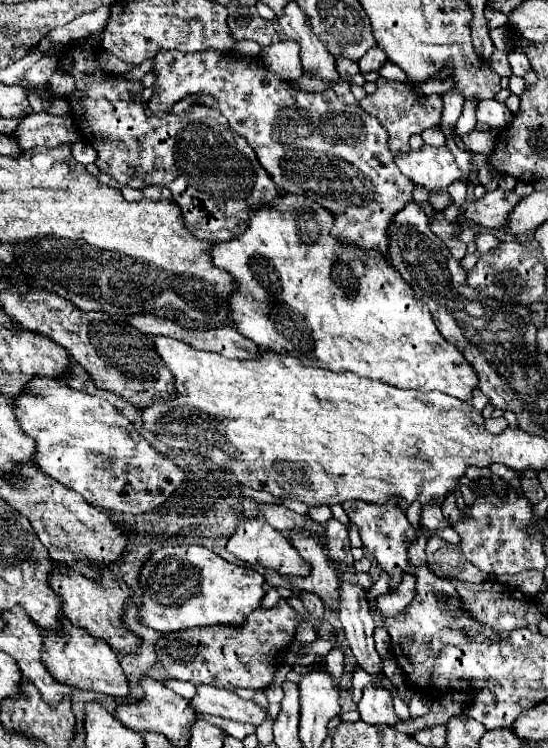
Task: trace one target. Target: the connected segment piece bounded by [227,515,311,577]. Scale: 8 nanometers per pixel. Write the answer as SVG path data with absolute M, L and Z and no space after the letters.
M239 517L237 519L237 529L235 533L229 537L227 543L229 551L239 557L245 563L251 565L263 565L267 569L277 571L279 575L297 575L297 577L305 577L309 573L309 563L305 563L301 559L301 555L297 553L297 549L291 545L291 541L277 529L273 529L263 517Z

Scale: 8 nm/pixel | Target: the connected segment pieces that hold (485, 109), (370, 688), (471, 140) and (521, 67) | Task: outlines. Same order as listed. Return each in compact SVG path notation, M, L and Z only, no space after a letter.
M489 99L485 103L479 103L477 107L477 119L487 123L493 131L505 129L513 121L513 117L515 115L509 111L509 107L497 99Z
M369 683L363 689L363 699L357 705L361 719L365 723L381 723L381 725L393 725L399 721L399 717L393 713L393 695L391 691Z
M471 131L461 137L471 153L491 153L495 147L495 135L491 131Z
M509 53L509 65L513 69L513 75L519 75L519 77L525 77L531 71L531 65L525 53Z

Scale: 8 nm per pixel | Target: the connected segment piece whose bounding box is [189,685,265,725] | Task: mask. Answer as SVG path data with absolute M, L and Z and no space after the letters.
M197 685L197 693L189 701L191 709L197 713L211 713L231 721L243 721L251 725L259 725L265 719L265 711L253 701L239 699L235 693L225 691L215 685Z

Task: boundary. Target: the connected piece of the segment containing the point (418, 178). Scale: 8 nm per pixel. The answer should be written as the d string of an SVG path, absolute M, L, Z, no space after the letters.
M423 145L421 149L409 149L409 151L405 151L405 153L399 153L399 155L395 155L395 165L401 169L401 173L403 175L407 175L413 183L417 183L417 185L423 185L425 189L437 189L437 195L431 195L431 207L433 207L433 211L435 211L435 219L431 221L431 229L435 231L435 235L437 237L441 237L443 241L445 241L445 245L449 247L449 251L451 251L451 255L457 259L457 261L461 261L467 253L465 253L465 243L459 243L459 241L453 241L453 237L459 233L459 231L455 231L445 219L443 219L443 209L451 203L451 195L447 193L447 187L453 183L453 181L457 181L459 177L461 177L461 171L457 169L457 163L455 163L455 159L453 159L453 155L451 155L451 151L443 145L443 147L431 147L431 145Z

